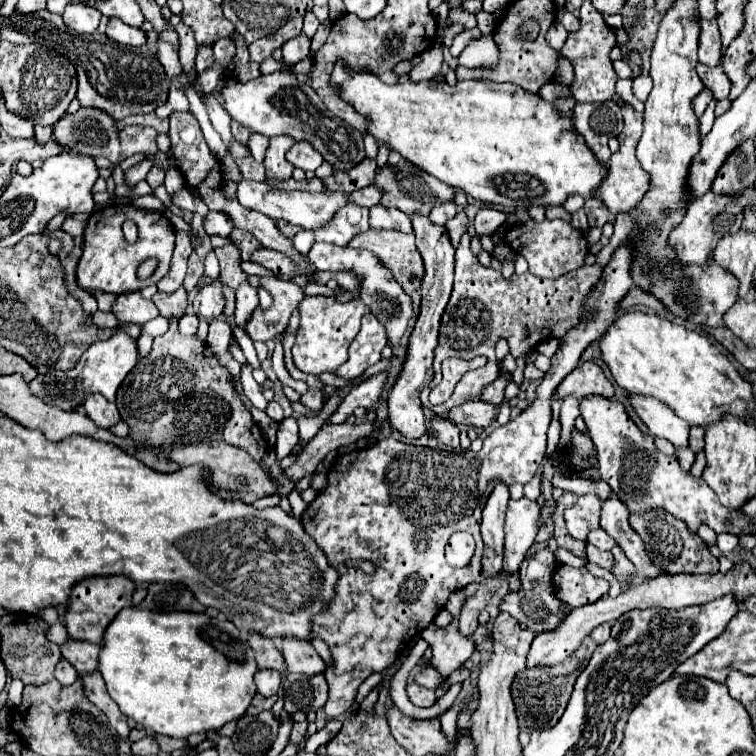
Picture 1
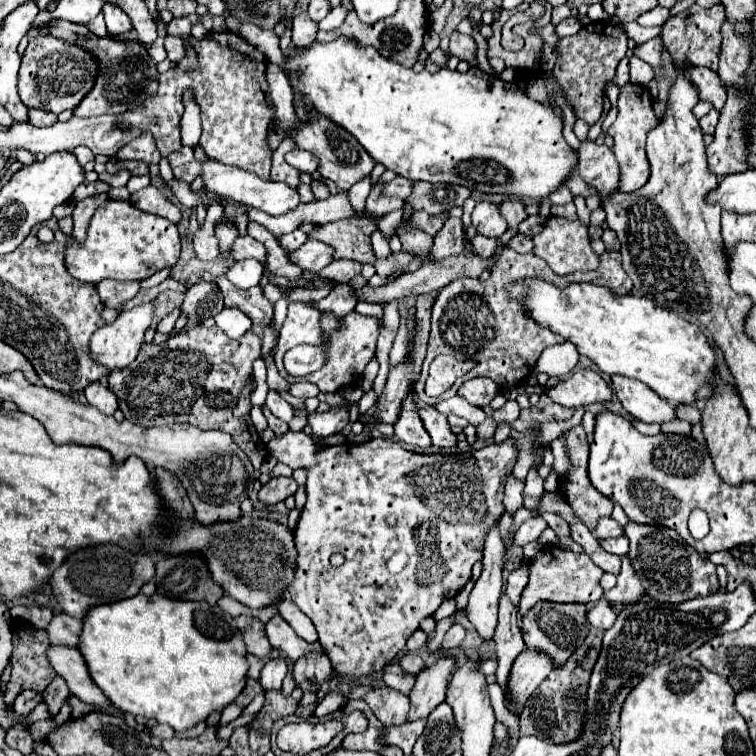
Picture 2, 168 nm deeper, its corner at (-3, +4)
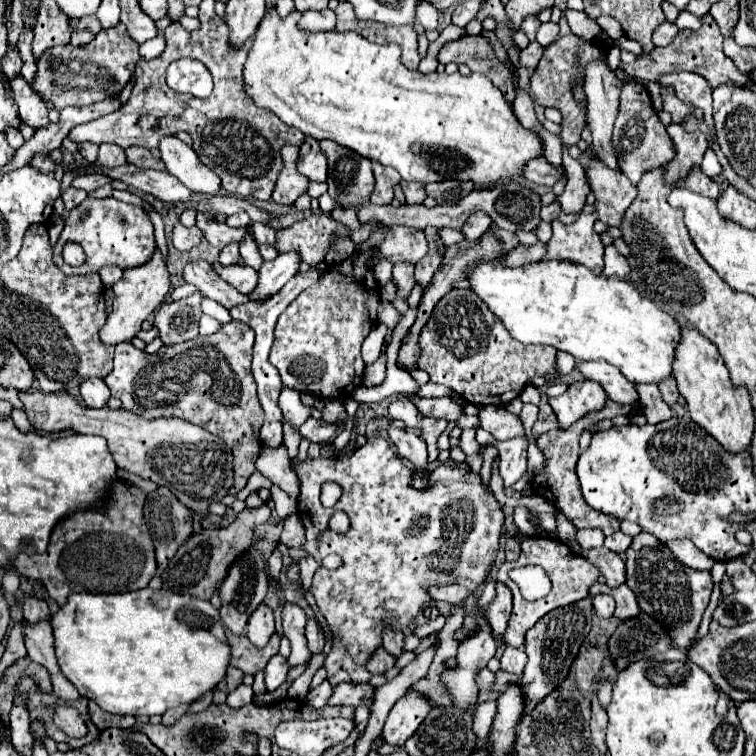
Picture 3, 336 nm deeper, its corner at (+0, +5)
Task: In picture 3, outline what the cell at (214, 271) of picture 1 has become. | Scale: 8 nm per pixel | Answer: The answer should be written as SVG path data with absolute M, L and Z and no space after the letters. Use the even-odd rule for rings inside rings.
M181 222L175 226L173 230L173 246L177 250L191 250L193 246L197 246L201 242L203 234L197 230L197 226L193 228L185 228Z

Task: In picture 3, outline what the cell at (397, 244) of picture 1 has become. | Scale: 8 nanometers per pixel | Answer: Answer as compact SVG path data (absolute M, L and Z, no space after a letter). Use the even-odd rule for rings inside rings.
M313 212L305 220L295 222L289 228L281 228L273 246L277 246L281 254L293 250L301 256L303 262L315 266L317 262L323 262L333 232L341 232L349 238L349 230L345 224L333 220L323 212Z

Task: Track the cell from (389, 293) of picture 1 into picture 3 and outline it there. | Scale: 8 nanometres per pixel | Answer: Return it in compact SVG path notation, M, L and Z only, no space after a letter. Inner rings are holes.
M289 252L289 254L279 254L275 260L265 262L259 268L259 282L255 286L255 290L249 294L251 302L263 302L265 298L271 298L273 294L277 294L283 284L287 280L293 278L293 274L297 274L301 260L297 258L297 252Z

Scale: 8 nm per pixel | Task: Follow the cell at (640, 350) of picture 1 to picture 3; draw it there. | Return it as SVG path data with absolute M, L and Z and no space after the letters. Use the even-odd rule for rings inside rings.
M503 258L469 264L467 280L469 290L503 322L511 338L521 344L543 344L569 352L579 362L577 370L583 378L601 384L613 402L633 404L639 398L633 384L659 384L671 376L671 362L681 328L673 316L639 296L627 280L605 278L581 264L557 260L509 268L503 264Z

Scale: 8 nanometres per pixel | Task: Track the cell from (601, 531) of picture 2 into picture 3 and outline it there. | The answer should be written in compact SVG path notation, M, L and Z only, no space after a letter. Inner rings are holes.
M597 528L577 530L577 536L575 536L575 538L577 538L579 546L583 546L585 550L589 550L589 548L597 548L597 546L603 546L603 540L605 540L603 532L597 530Z

